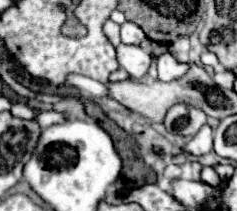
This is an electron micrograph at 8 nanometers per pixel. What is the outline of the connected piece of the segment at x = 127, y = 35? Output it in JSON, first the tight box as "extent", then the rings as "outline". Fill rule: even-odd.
{"extent":[120,21,146,45],"outline":[[[124,21],[122,27],[120,27],[120,35],[122,35],[122,41],[124,43],[130,43],[130,45],[138,45],[146,35],[142,33],[142,29],[138,29],[138,25],[130,23],[130,21]]]}

